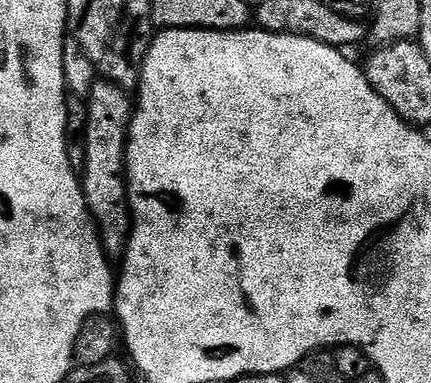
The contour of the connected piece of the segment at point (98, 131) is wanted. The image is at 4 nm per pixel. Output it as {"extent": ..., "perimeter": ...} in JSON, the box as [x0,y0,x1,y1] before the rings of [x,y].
{"extent":[80,80,135,255],"perimeter":[[[105,80],[94,83],[90,97],[86,103],[87,126],[84,135],[87,159],[84,162],[84,170],[80,175],[82,191],[86,197],[86,203],[90,209],[90,216],[94,219],[94,225],[98,227],[98,236],[102,239],[102,249],[107,255],[121,255],[126,248],[126,241],[130,238],[130,207],[126,196],[126,141],[130,135],[130,121],[134,115],[135,103],[131,95],[121,90],[116,84]]]}

